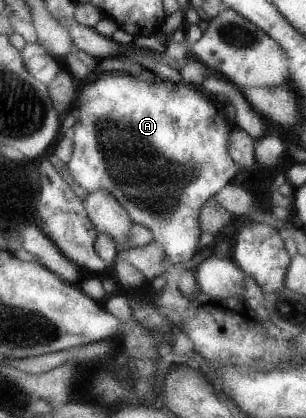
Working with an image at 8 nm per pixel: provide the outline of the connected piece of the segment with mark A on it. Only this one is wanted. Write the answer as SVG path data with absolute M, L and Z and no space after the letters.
M108 72L86 79L84 82L79 83L76 100L70 110L71 114L76 117L71 127L73 132L71 136L73 141L72 155L70 160L66 162L70 176L73 182L77 183L81 188L85 188L88 193L103 189L112 194L125 209L133 223L142 224L151 231L153 242L161 246L162 251L165 251L167 259L172 264L186 262L194 253L196 254L200 251L197 247L197 239L202 233L199 224L200 209L220 188L229 184L233 180L234 175L240 171L240 168L227 153L227 148L229 148L229 132L231 132L235 125L227 121L224 107L225 105L218 105L191 83L177 84L168 80L160 80L158 82L145 81L139 77L131 76L127 72Z

